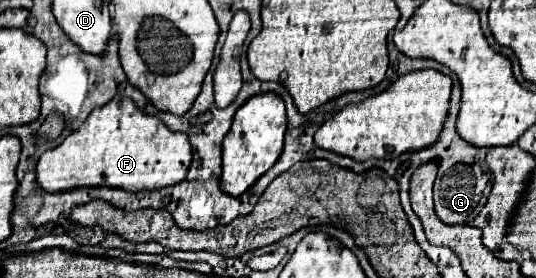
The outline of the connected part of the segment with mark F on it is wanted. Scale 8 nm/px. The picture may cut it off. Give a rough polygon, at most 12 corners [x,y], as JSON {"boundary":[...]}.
{"boundary":[[119,96],[41,154],[47,192],[181,182],[187,134]]}

